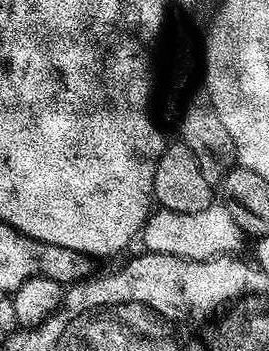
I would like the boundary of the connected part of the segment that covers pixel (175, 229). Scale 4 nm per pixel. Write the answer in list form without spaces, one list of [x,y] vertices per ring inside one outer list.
[[[213,203],[206,207],[206,211],[194,211],[193,213],[179,213],[169,209],[157,208],[148,214],[148,221],[142,230],[143,248],[149,253],[161,253],[162,255],[174,255],[187,261],[208,261],[212,257],[226,257],[237,252],[243,241],[246,241],[244,230],[238,227],[234,215],[230,215],[228,206],[223,203]]]

